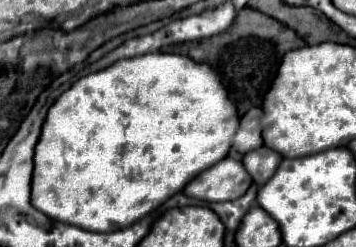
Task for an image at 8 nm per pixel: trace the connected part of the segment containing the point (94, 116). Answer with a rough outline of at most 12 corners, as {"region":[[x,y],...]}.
{"region":[[121,59],[49,109],[31,203],[141,221],[225,159],[211,65]]}

